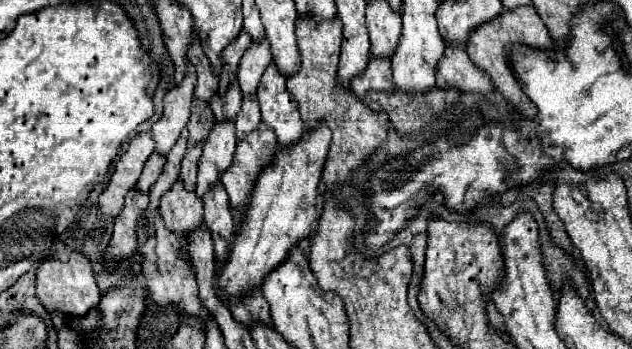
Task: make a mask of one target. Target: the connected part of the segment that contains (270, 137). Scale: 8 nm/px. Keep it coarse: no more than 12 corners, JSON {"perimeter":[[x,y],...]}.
{"perimeter":[[263,122],[237,142],[233,164],[219,176],[231,210],[245,212],[253,178],[279,150]]}

